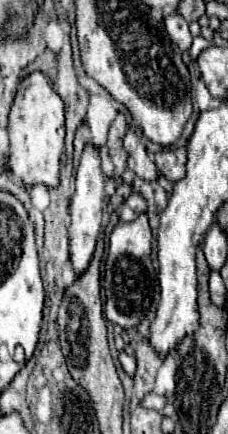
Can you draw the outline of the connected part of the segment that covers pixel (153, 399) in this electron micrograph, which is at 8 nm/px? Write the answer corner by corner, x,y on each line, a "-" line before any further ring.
151,392
151,394
147,394
147,396
141,400
141,406
149,408
149,410
163,410
165,402
167,402
165,398
161,398
161,396
155,396
155,394

